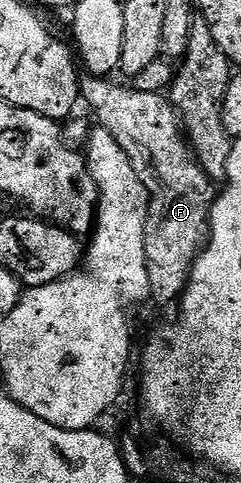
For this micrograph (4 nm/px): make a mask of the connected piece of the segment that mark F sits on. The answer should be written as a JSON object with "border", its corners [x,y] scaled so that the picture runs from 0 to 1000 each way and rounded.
{"border":[[[369,153],[344,155],[332,166],[332,199],[373,222],[394,240],[402,263],[448,269],[481,294],[498,294],[498,311],[531,319],[548,335],[548,352],[581,369],[581,377],[622,402],[622,435],[631,468],[606,476],[606,549],[622,578],[622,611],[635,627],[705,629],[743,619],[788,586],[788,563],[805,557],[805,542],[851,516],[871,487],[871,433],[896,412],[880,375],[846,350],[805,327],[755,251],[718,215],[685,197],[651,190],[589,190],[577,182],[527,178],[502,182],[490,174],[452,174],[440,161],[411,161]]]}

